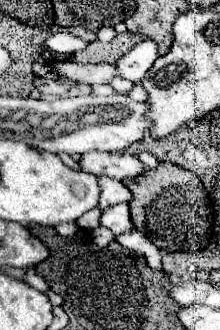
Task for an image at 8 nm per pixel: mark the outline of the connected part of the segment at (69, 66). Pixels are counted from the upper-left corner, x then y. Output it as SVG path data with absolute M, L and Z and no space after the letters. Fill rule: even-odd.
M56 61L52 63L52 69L76 83L86 85L98 85L98 83L110 83L116 77L116 67L112 63L76 63L76 61Z

